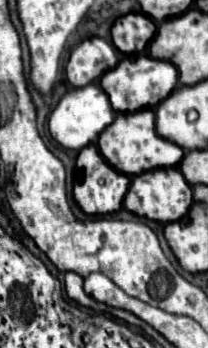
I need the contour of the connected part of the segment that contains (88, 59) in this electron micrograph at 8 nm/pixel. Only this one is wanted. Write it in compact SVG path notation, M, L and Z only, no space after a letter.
M102 37L84 39L72 53L66 65L66 77L74 87L98 83L98 79L118 65L120 57L112 43Z

